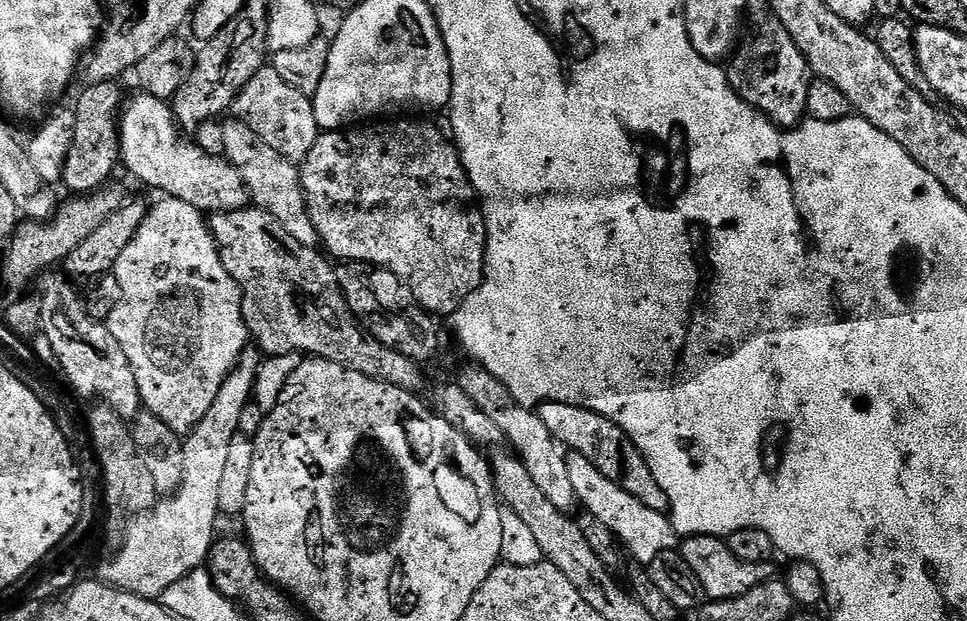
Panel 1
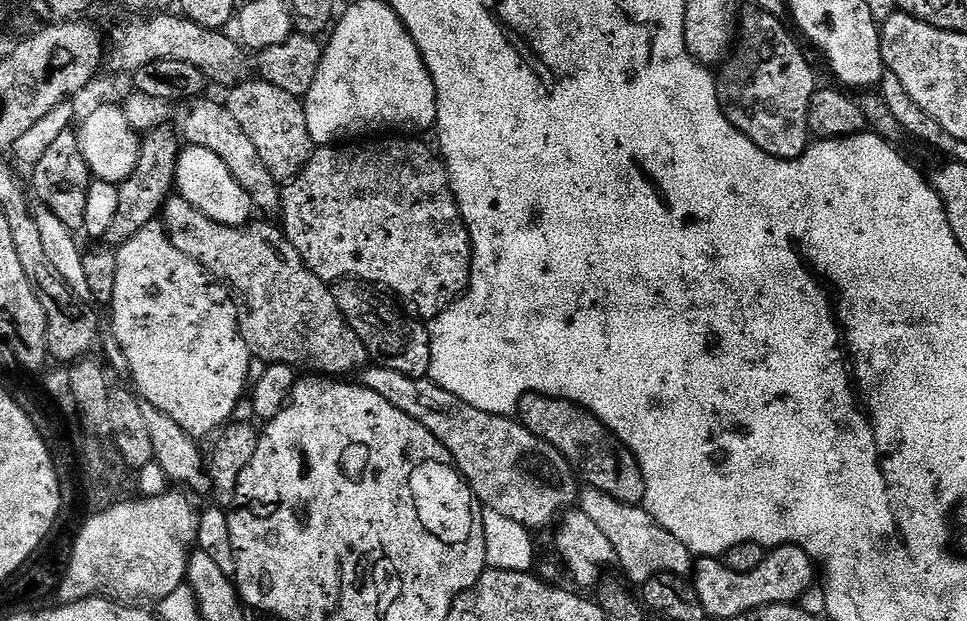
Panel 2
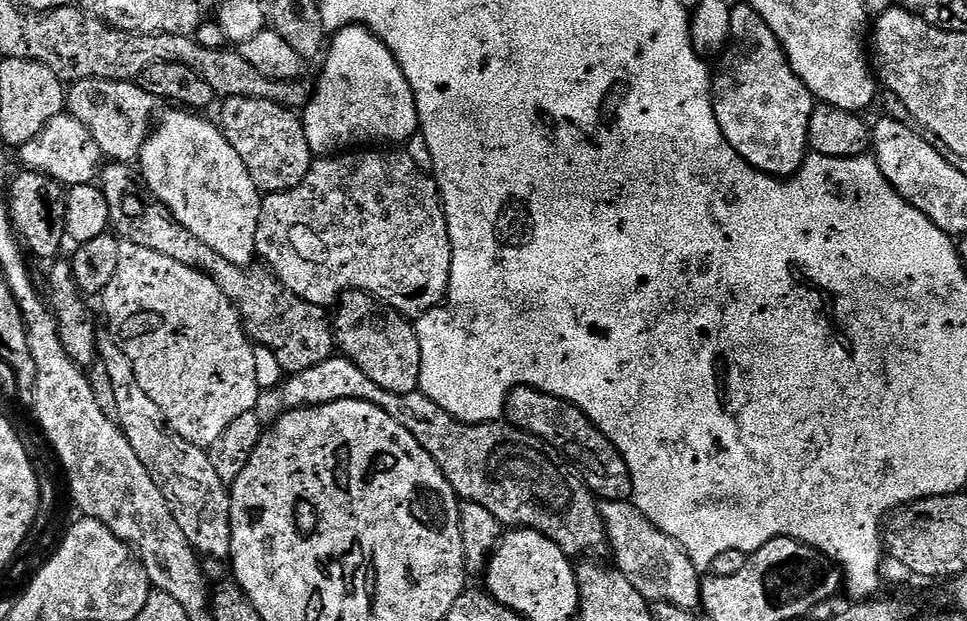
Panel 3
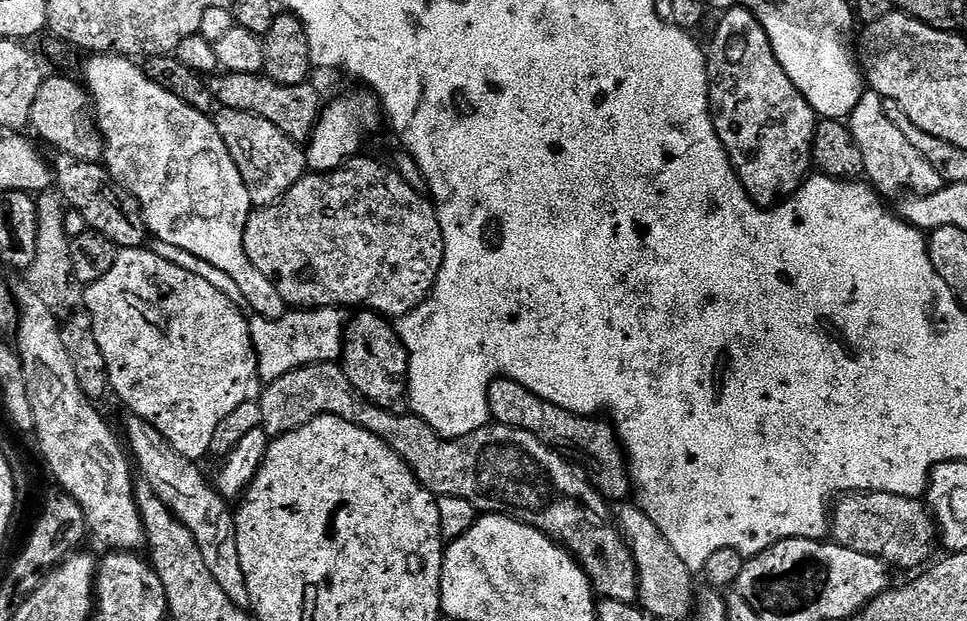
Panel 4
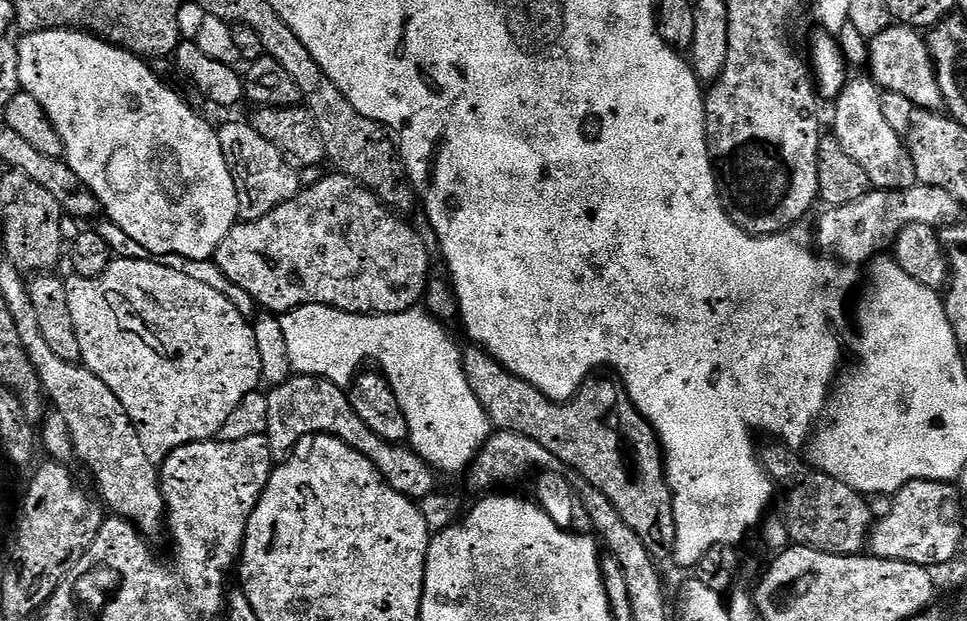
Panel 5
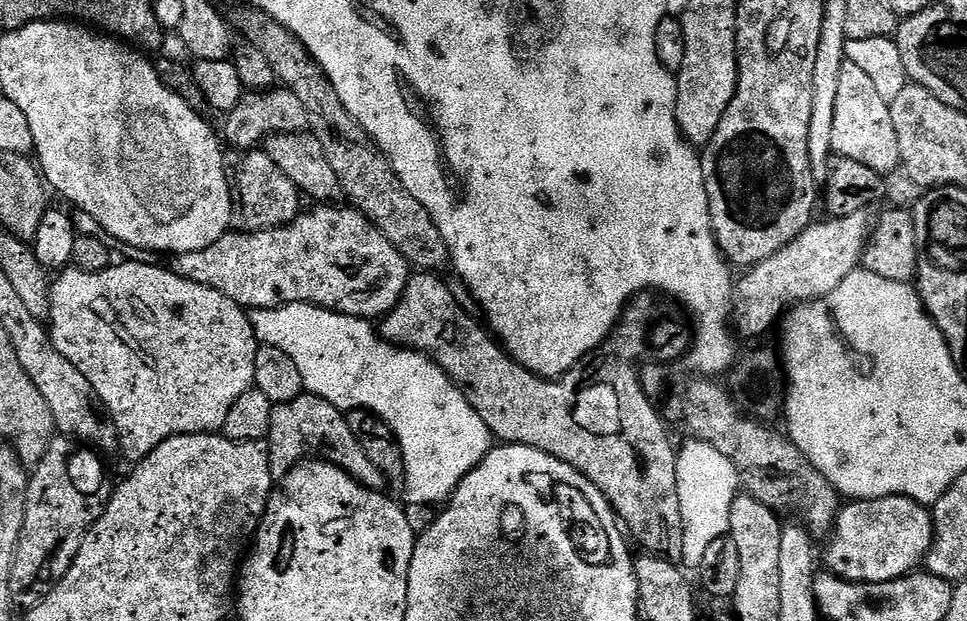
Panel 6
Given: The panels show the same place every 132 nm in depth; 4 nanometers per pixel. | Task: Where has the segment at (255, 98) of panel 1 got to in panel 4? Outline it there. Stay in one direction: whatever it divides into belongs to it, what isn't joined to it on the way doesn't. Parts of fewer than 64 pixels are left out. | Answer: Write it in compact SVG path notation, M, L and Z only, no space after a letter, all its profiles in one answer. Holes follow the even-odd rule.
M220 108L214 119L218 134L222 134L222 142L226 142L230 150L230 158L234 158L242 174L250 202L256 208L269 208L271 204L279 202L309 171L305 149L282 134L274 122L266 122L266 118L246 110L229 108Z

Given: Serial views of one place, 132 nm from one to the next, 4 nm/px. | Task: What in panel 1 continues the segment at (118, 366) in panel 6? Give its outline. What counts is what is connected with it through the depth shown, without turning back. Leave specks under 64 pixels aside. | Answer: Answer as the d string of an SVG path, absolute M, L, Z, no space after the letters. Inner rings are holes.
M160 198L156 205L149 207L148 217L134 242L122 250L114 273L122 288L122 298L106 323L134 370L141 405L162 418L166 426L187 434L206 418L206 410L210 410L210 402L218 396L222 382L249 347L248 327L242 314L244 294L226 266L222 266L205 213L190 206L190 202L171 198Z

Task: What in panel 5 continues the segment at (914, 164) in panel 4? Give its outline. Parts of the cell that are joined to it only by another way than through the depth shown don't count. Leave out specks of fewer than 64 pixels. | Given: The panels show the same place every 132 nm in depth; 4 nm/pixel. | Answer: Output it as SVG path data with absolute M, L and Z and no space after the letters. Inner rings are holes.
M864 76L849 79L842 94L836 97L834 134L838 142L842 142L846 154L870 174L873 189L893 192L899 188L913 188L918 183L914 162L903 139L891 128L890 122L886 122L886 114L882 114L881 89L875 80Z

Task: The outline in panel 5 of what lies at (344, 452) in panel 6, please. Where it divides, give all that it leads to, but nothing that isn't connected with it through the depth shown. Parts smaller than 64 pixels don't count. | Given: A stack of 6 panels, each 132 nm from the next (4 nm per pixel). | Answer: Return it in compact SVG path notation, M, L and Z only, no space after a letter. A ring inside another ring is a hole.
M293 374L286 382L275 385L267 397L270 402L270 422L266 435L273 457L287 457L304 436L336 436L346 442L346 446L358 450L358 454L370 458L385 482L398 494L419 502L437 491L438 476L428 463L421 460L411 447L391 444L370 431L366 422L354 414L354 406L350 406L348 393L341 385L321 376Z

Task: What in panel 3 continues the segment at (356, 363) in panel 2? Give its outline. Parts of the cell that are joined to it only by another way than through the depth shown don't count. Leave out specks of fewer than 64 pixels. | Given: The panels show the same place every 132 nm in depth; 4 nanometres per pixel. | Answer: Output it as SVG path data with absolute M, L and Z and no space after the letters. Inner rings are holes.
M108 162L98 176L99 191L104 192L109 207L111 227L121 241L146 246L146 250L166 254L166 258L174 258L174 262L182 262L182 266L205 272L220 287L222 294L234 301L248 339L253 345L270 350L285 373L310 370L310 366L318 366L318 362L326 362L334 355L337 351L336 334L325 309L298 298L298 294L291 292L267 267L239 268L234 262L226 262L222 254L210 250L206 242L179 224L165 204L150 198L137 181L136 185L128 168L131 167L124 162Z

